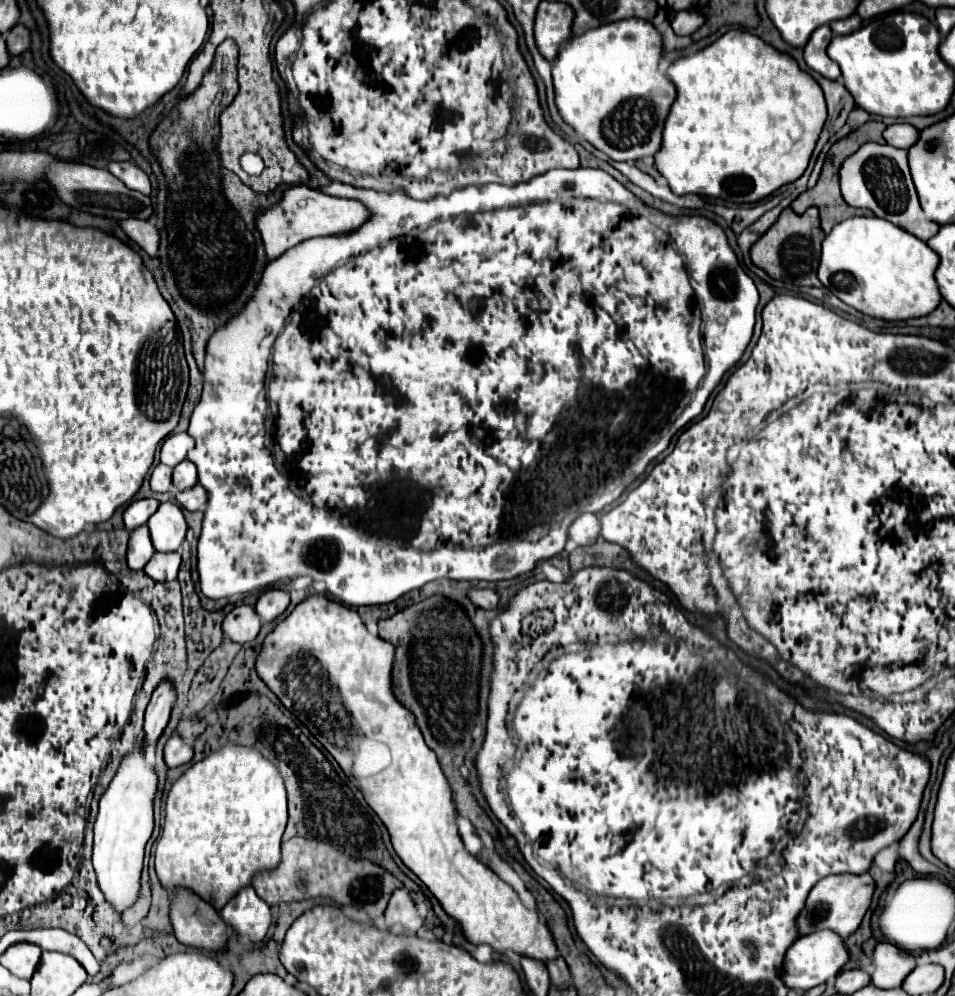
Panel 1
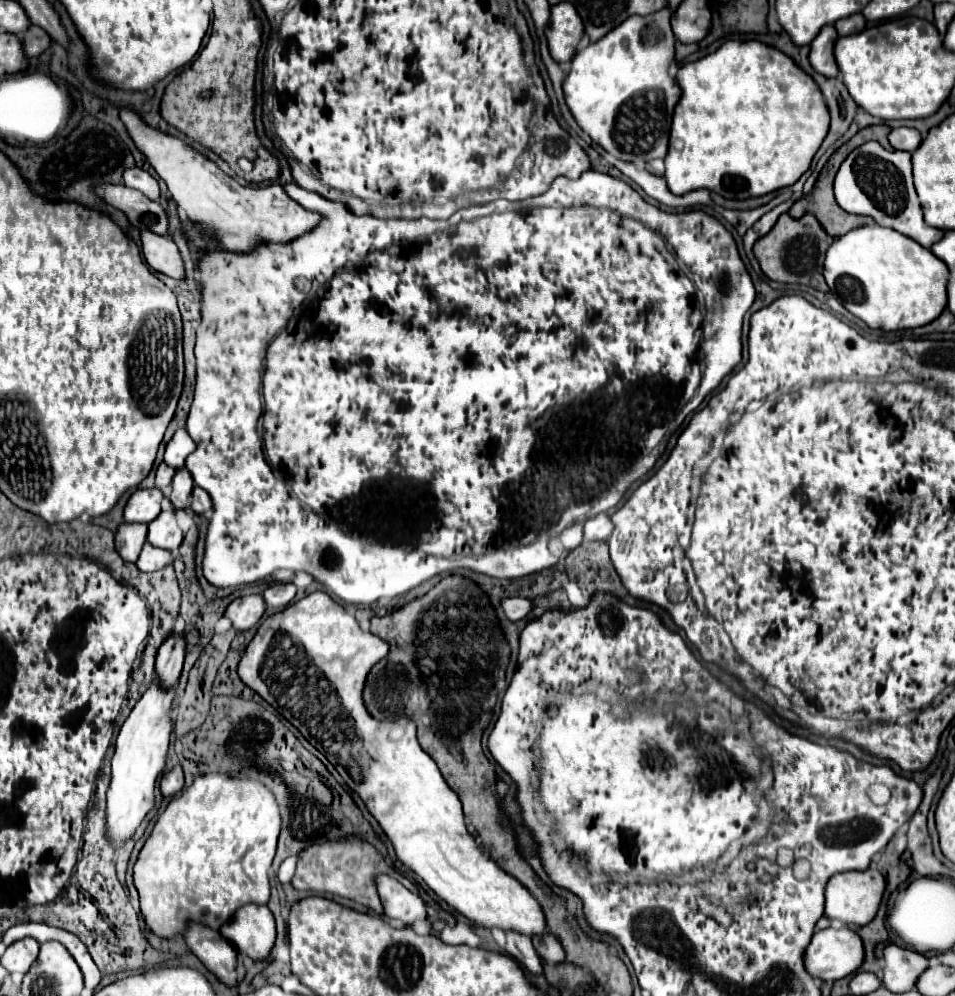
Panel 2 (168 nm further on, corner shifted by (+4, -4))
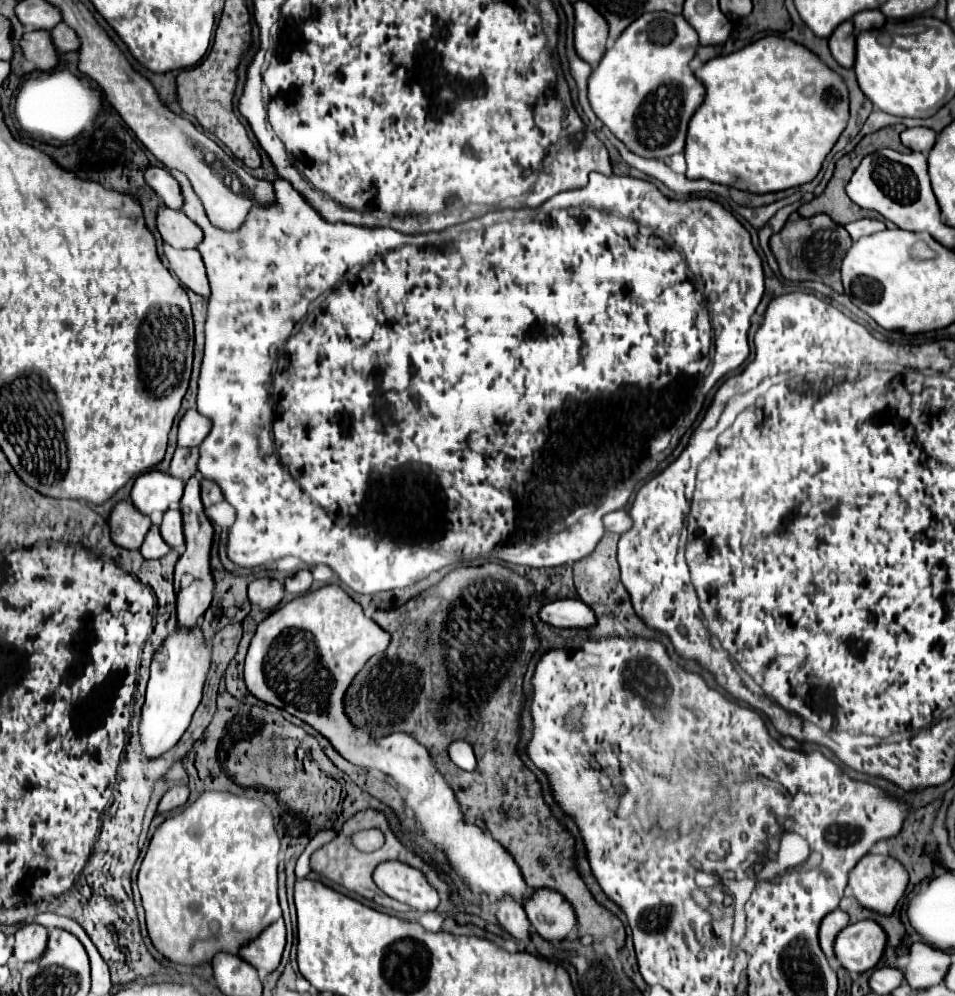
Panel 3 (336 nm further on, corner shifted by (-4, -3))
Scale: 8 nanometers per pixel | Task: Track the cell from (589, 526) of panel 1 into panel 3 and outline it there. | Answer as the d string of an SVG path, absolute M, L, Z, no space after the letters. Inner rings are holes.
M619 509L619 511L613 511L613 513L607 513L603 517L603 525L605 525L605 531L611 531L611 533L625 533L631 529L633 521L629 517L629 513L625 509Z

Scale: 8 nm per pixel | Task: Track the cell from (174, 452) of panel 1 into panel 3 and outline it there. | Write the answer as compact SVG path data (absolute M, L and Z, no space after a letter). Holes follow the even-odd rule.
M189 409L179 421L177 447L199 447L209 431L211 431L211 421L199 415L195 409Z

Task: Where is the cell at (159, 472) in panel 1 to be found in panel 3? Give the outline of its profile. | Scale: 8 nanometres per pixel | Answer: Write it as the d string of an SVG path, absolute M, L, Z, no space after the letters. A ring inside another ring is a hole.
M177 449L171 459L169 475L181 481L187 481L189 477L197 475L197 457L199 457L199 449Z

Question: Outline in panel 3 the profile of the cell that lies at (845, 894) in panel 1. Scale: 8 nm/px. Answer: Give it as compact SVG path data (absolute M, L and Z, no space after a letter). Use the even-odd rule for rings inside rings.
M869 853L849 873L847 887L851 889L851 897L857 899L857 903L861 907L865 907L869 911L875 911L875 913L881 913L881 915L891 915L897 901L905 893L907 881L909 881L909 875L907 875L907 871L903 869L903 865L897 859L893 859L889 855Z

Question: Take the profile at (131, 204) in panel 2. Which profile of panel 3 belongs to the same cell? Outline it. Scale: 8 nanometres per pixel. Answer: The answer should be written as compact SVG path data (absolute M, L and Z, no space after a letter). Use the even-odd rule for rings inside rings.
M165 205L157 209L157 229L163 241L175 249L193 249L203 239L203 231L183 211L171 211Z

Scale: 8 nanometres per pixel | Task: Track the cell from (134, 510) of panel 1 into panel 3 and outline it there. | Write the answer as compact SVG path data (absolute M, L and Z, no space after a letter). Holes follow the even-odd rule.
M149 471L135 479L131 501L143 515L159 515L171 503L179 503L185 483L161 471Z

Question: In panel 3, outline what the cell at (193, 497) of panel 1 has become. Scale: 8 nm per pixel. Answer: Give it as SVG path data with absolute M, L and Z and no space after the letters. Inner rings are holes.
M201 479L201 501L203 501L205 507L211 507L211 505L223 501L221 489L219 489L213 481L205 481L205 479Z

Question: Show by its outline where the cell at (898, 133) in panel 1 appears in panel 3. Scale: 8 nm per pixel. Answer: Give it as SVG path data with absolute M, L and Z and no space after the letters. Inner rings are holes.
M925 127L905 129L901 133L901 143L911 151L921 151L921 153L929 153L929 149L935 145L935 139L937 139L937 133Z

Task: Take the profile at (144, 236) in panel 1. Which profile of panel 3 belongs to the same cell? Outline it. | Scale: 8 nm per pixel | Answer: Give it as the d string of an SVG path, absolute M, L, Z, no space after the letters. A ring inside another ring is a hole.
M165 243L163 253L169 261L169 267L187 289L195 291L197 295L209 297L207 275L205 275L205 267L197 249L175 249Z

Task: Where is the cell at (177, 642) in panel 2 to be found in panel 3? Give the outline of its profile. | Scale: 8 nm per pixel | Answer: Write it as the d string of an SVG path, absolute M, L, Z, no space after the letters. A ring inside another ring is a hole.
M191 477L185 483L185 493L181 497L183 531L187 539L187 551L181 555L175 567L175 593L177 593L177 627L195 629L199 617L207 611L213 597L213 577L209 571L209 549L213 541L213 527L203 513L203 503L199 497L199 479Z

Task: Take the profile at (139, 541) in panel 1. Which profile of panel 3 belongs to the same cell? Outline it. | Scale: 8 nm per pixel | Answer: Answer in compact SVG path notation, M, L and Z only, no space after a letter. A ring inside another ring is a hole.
M117 503L109 517L111 539L123 549L141 549L147 531L151 529L151 519L141 515L133 503Z

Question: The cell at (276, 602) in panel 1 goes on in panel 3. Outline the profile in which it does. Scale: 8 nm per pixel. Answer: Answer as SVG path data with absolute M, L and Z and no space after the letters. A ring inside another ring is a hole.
M303 569L303 571L295 573L293 577L287 577L283 585L285 585L285 591L289 591L289 593L293 593L293 595L303 595L303 593L309 591L311 583L313 583L311 573L309 573L307 569Z

